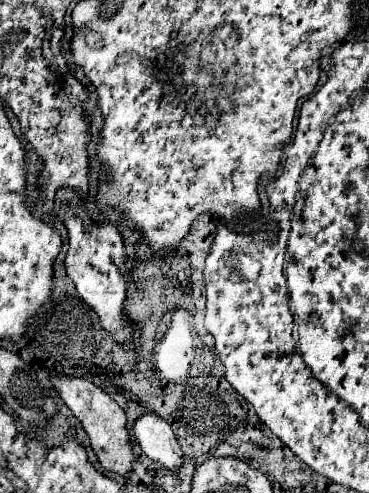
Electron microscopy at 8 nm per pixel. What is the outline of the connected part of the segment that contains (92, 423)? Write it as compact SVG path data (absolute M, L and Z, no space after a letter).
M57 377L53 379L55 389L59 391L61 399L67 403L67 407L73 411L73 415L81 421L83 429L87 431L91 439L91 447L95 455L99 457L101 465L107 471L121 473L123 477L129 477L133 469L133 449L131 449L131 439L127 431L127 417L125 411L99 387L85 379L69 379L69 377Z

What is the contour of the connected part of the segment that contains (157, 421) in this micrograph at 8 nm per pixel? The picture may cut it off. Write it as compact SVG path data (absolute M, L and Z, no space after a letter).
M145 413L135 421L133 431L137 443L149 459L173 473L179 473L183 465L183 451L177 443L177 435L165 419L155 413Z

